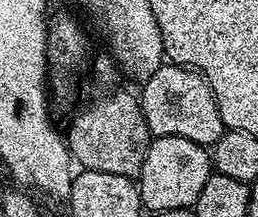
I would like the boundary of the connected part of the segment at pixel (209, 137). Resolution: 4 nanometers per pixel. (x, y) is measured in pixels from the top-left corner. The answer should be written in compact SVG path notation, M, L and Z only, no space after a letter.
M162 64L140 88L142 114L153 136L183 136L183 140L191 140L200 146L212 148L225 134L227 128L219 116L215 96L200 72L190 70L187 66Z

